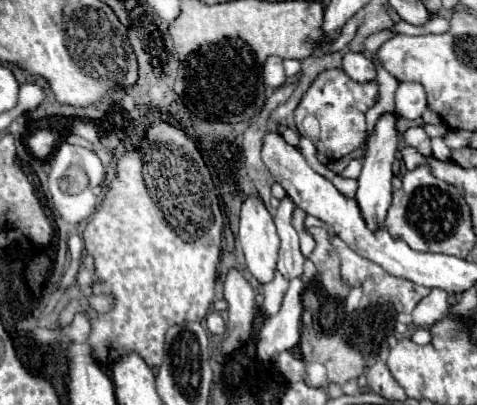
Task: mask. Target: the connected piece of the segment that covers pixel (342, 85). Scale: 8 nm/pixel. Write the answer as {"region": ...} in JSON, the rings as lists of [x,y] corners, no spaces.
{"region":[[[326,70],[322,72],[304,98],[300,100],[296,108],[296,128],[300,136],[308,138],[314,142],[316,150],[330,158],[330,160],[340,160],[346,154],[354,152],[360,148],[360,144],[366,138],[366,108],[372,106],[378,98],[378,84],[368,82],[368,84],[358,84],[350,80],[344,70]]]}

